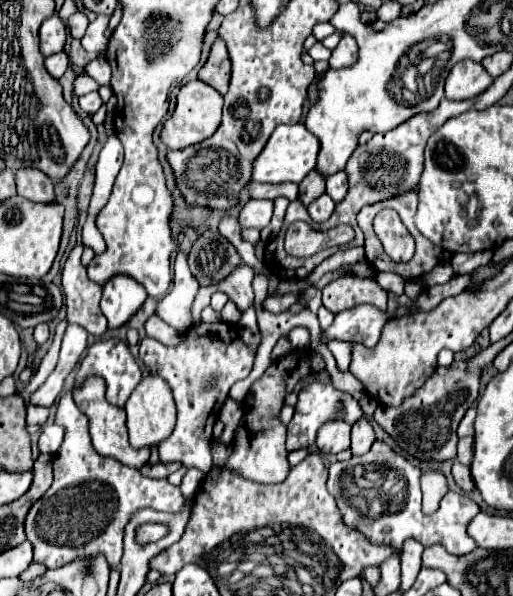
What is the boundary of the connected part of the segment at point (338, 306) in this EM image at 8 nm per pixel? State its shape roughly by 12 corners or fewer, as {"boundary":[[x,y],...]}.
{"boundary":[[372,277],[336,279],[322,289],[334,315],[364,303],[386,311]]}

